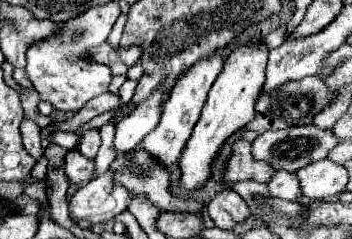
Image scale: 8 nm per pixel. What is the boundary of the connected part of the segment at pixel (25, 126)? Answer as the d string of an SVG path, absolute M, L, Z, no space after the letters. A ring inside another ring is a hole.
M24 117L22 125L20 125L22 137L24 137L24 147L26 151L34 157L40 159L42 157L42 147L40 147L40 139L42 139L42 129L28 117Z

